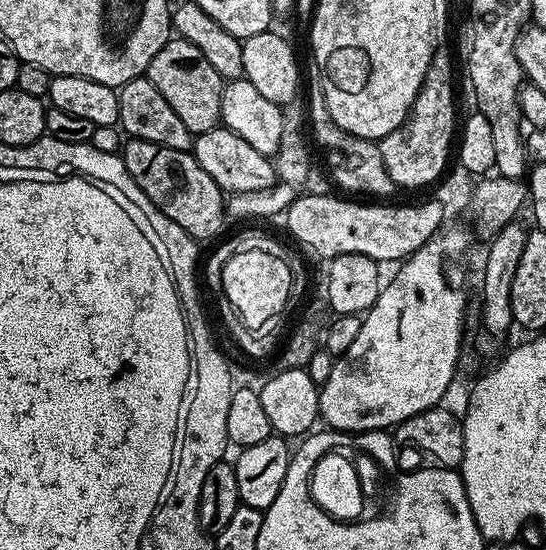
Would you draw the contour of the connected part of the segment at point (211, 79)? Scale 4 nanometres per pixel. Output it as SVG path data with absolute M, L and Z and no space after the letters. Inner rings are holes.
M178 37L168 39L167 44L157 53L157 57L153 57L153 61L149 61L145 78L153 81L153 85L157 85L161 97L165 97L165 101L169 101L173 113L177 113L177 117L181 117L185 129L189 129L192 136L220 126L219 110L225 81L217 73L217 69L213 69L213 65L209 65L209 61L205 61L205 57L201 53L201 49L197 49L197 45Z

